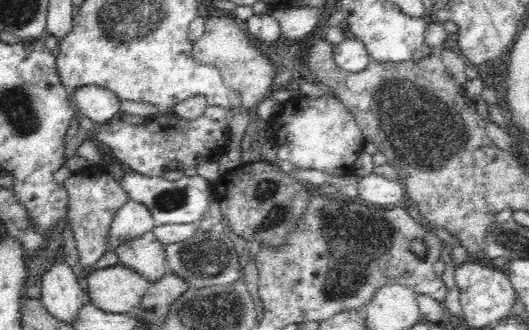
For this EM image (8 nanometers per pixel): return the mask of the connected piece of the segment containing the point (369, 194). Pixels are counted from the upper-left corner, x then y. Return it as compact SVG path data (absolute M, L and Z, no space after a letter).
M374 172L359 178L358 192L358 200L368 206L402 207L407 203L405 186L400 181L384 178Z

